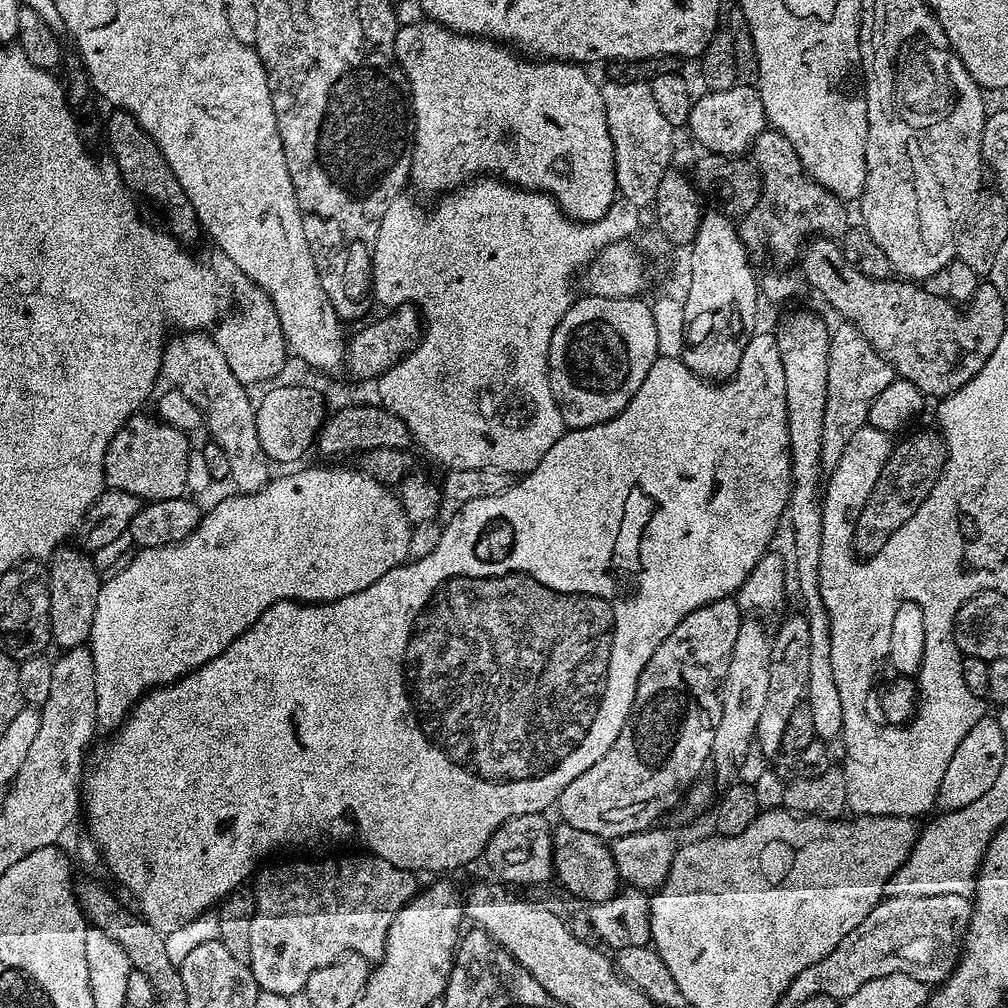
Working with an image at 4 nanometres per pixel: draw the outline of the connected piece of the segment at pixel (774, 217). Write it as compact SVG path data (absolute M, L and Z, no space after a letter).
M765 130L758 134L750 149L750 159L760 172L760 201L738 224L740 240L749 253L769 252L780 263L777 265L792 266L799 261L800 253L804 251L810 238L842 238L848 233L850 221L848 212L844 209L847 208L845 201L839 200L834 193L825 190L813 176L808 175L798 158L798 150L790 146L790 142L779 130Z

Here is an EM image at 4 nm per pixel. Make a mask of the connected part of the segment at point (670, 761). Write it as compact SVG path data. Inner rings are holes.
M729 598L718 602L710 602L690 614L686 614L686 618L682 618L682 622L678 622L678 626L674 626L674 630L670 630L670 638L666 638L666 642L662 642L662 646L658 646L658 650L654 650L654 658L650 658L650 662L646 662L646 666L638 678L638 690L634 694L632 713L628 716L626 726L622 726L622 734L618 734L614 746L610 746L610 750L606 750L606 754L602 758L598 758L598 762L594 762L594 766L590 766L590 770L582 770L582 774L578 774L578 778L574 778L574 782L570 782L570 786L566 786L566 790L562 790L558 801L558 809L560 808L559 819L563 823L569 824L574 830L586 830L586 834L594 834L605 842L611 842L626 834L647 832L659 821L656 820L659 816L666 815L672 807L673 811L683 801L688 789L697 780L701 779L703 772L700 771L703 770L704 764L706 768L712 754L714 734L718 722L722 718L720 698L724 679L730 670L730 654L734 654L734 641L738 638L741 619L742 613L739 603L735 599Z

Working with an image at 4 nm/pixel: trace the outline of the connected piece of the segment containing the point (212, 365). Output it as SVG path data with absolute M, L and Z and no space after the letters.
M181 331L162 348L162 376L169 380L198 411L204 415L210 440L221 447L230 462L231 483L240 494L256 494L269 487L268 467L270 461L258 442L256 409L254 400L248 397L249 389L234 378L222 350L211 335Z

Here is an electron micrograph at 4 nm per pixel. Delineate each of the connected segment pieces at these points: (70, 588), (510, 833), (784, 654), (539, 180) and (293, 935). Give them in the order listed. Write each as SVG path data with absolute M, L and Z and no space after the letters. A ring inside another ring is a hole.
M61 546L54 551L51 558L48 562L48 581L50 582L50 614L48 617L50 618L50 624L51 624L51 641L54 644L58 644L59 649L66 649L66 648L77 648L81 647L82 645L85 645L92 634L92 626L93 626L93 620L94 620L94 612L96 610L96 604L98 600L98 594L100 590L100 586L102 583L102 576L99 576L95 566L92 564L91 560L93 560L89 555L86 555L81 549L78 549L77 547L71 546L72 548L68 548L69 546Z
M535 812L515 816L498 826L498 830L489 838L483 854L483 859L488 860L489 870L498 879L505 880L508 884L532 884L531 886L544 886L553 879L554 832L550 824L548 828L544 819L541 813Z
M803 614L788 616L776 632L771 633L772 649L770 650L770 687L766 690L766 702L762 706L762 718L758 718L755 743L770 758L775 757L783 746L783 735L790 714L794 713L805 699L807 682L810 678L810 633L807 618Z
M427 18L419 24L399 25L396 30L396 40L392 43L392 50L398 67L408 71L410 90L416 96L418 130L416 142L412 144L411 187L421 188L424 192L447 194L477 177L484 178L491 174L495 179L503 180L506 184L534 192L548 193L565 212L571 215L573 220L582 224L592 224L595 220L600 220L617 203L614 146L610 142L610 130L606 126L606 106L602 102L600 84L592 81L584 73L585 69L581 65L562 60L525 58L503 43L479 36L463 36L461 32L452 32L449 28L443 28L441 24L435 24Z
M359 854L360 856L340 856L337 860L296 860L293 864L284 864L281 868L272 868L269 872L264 872L260 877L257 875L256 888L256 913L254 923L250 926L250 958L247 965L252 969L256 984L261 992L270 994L282 994L290 997L304 991L306 978L314 974L314 970L322 970L322 966L330 966L339 956L345 956L347 952L356 952L360 956L365 956L369 962L378 962L384 957L384 947L388 937L389 926L392 925L392 918L396 916L398 910L409 903L418 891L416 885L417 877L408 869L394 866L382 858L371 854Z

